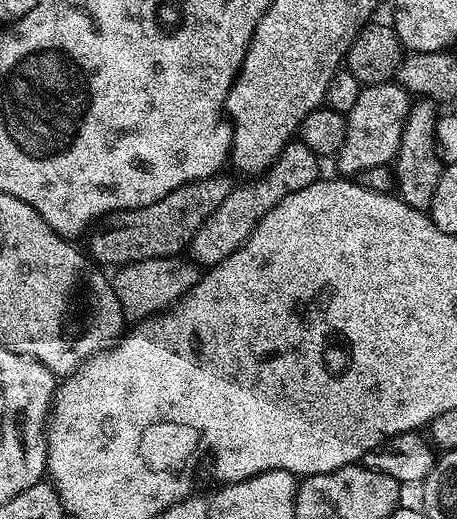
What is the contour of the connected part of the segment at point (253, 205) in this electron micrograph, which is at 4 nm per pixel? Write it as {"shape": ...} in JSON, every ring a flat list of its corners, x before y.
{"shape":[[291,141,285,146,285,152,275,160,268,172,254,178,249,183,238,182,231,193,227,193,223,205,203,221,199,233,195,233,193,242,189,244,187,251,194,263,208,269,219,261,231,257,235,249,239,249,249,240,249,234,257,228,257,223,266,213,283,197,291,197,291,193,299,193,299,189,307,189,307,185,315,185,322,178,322,156,312,151,305,143]]}

